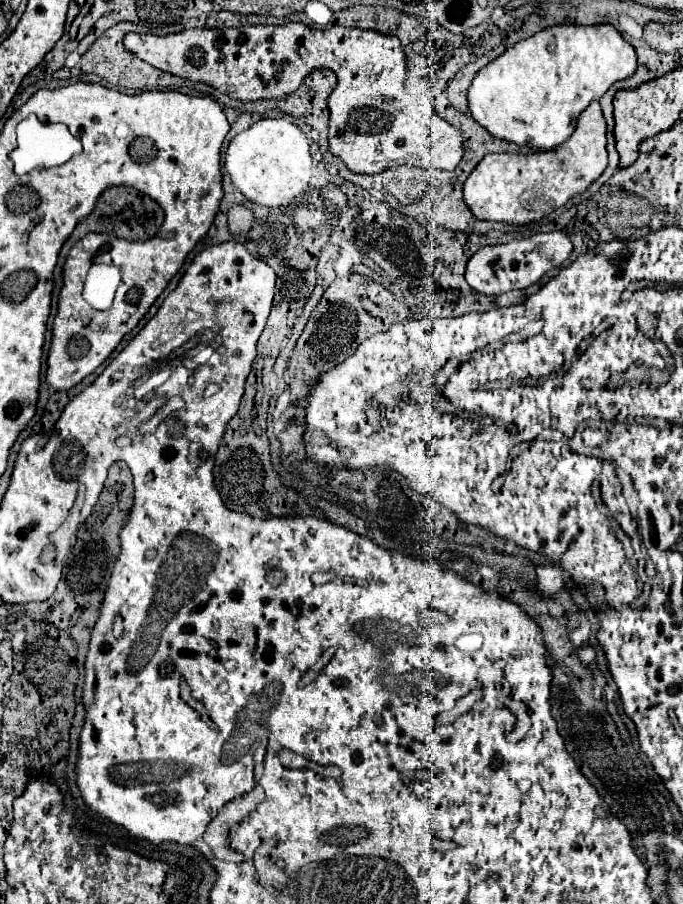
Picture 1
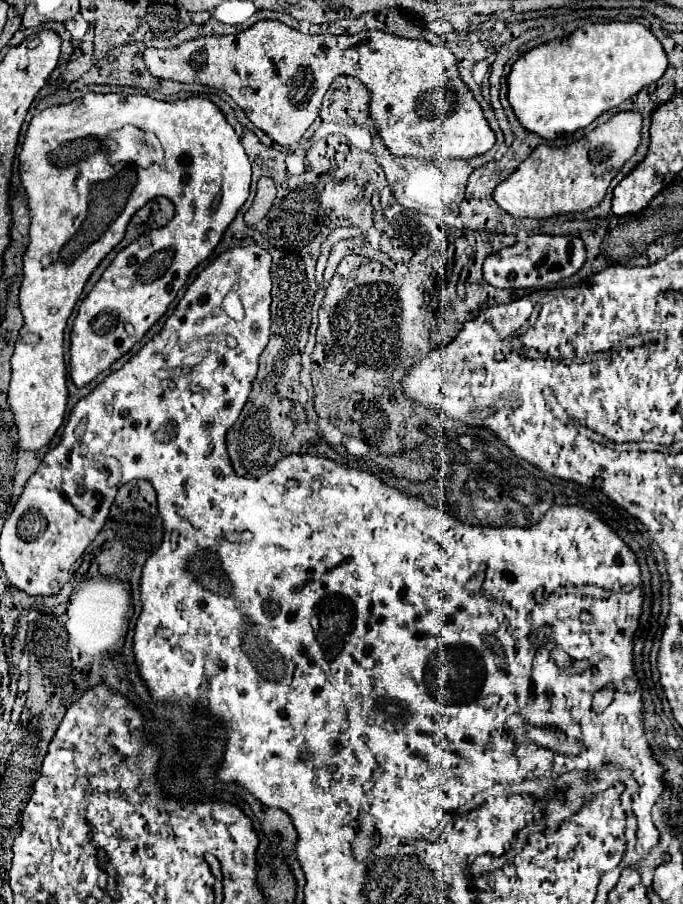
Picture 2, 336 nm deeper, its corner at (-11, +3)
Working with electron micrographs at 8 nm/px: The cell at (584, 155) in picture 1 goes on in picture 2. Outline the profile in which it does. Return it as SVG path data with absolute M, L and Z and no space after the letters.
M617 112L605 124L573 142L571 146L553 148L537 146L517 170L503 180L493 200L499 208L515 218L549 218L553 214L583 212L599 206L605 192L627 158L633 156L641 140L641 116L637 112Z

